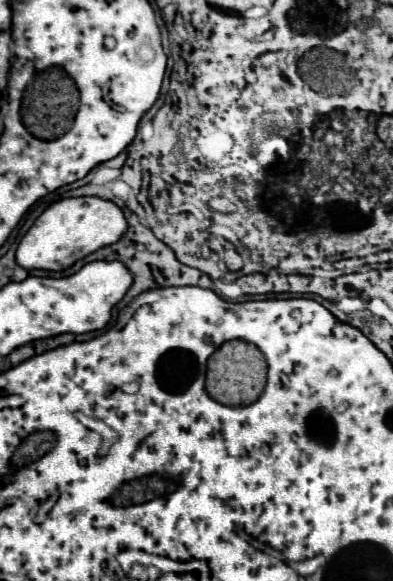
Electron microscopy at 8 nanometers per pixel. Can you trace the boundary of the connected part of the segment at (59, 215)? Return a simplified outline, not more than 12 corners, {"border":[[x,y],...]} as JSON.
{"border":[[104,198],[46,208],[16,250],[26,270],[62,272],[128,228]]}

